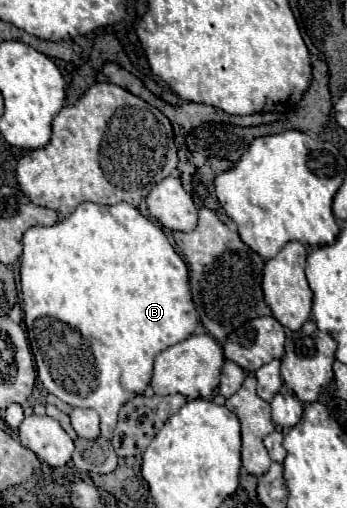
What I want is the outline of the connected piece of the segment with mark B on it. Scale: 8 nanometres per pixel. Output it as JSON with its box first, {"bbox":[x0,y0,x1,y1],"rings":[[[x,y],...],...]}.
{"bbox":[22,203,198,439],"rings":[[[82,203],[70,217],[52,227],[38,225],[28,229],[22,243],[24,323],[38,379],[48,393],[64,403],[96,409],[102,419],[102,437],[112,439],[120,407],[146,391],[152,379],[154,357],[190,337],[198,327],[198,311],[188,287],[188,265],[174,251],[164,231],[130,203],[110,207]]]}

